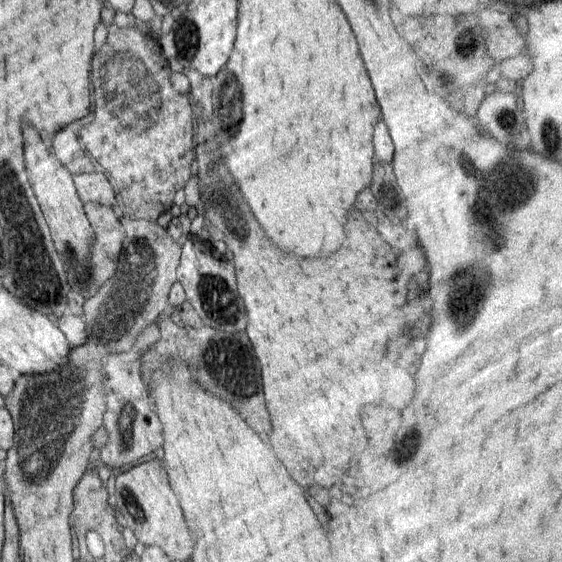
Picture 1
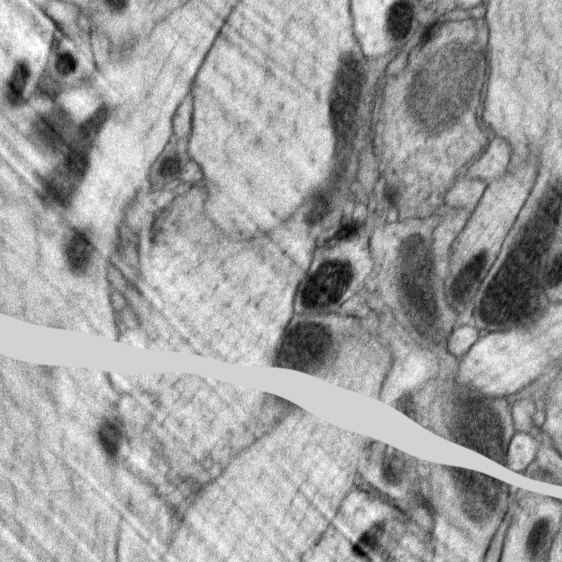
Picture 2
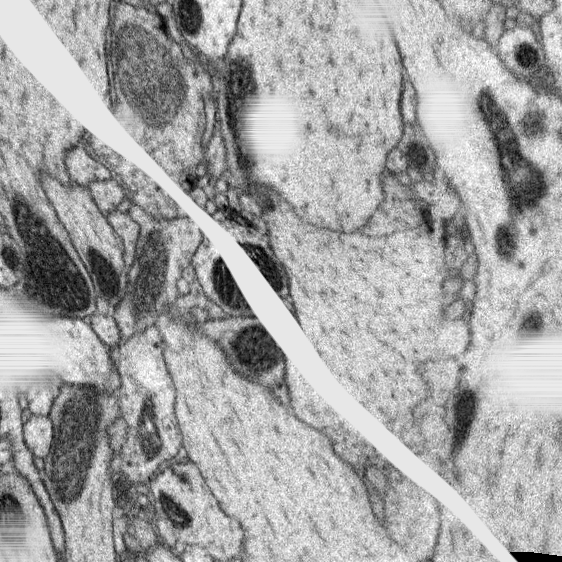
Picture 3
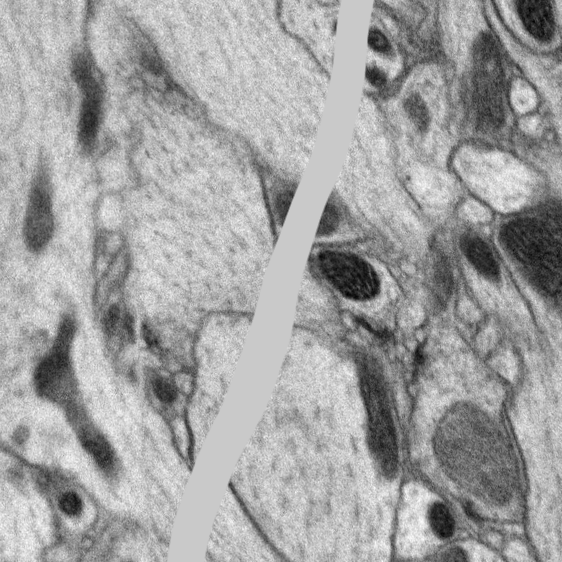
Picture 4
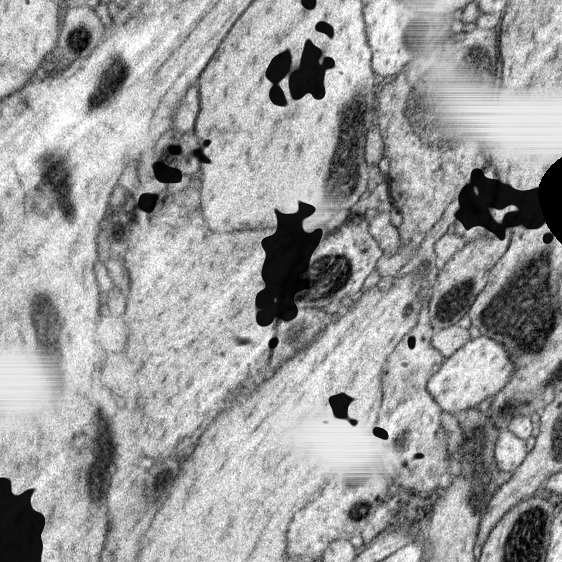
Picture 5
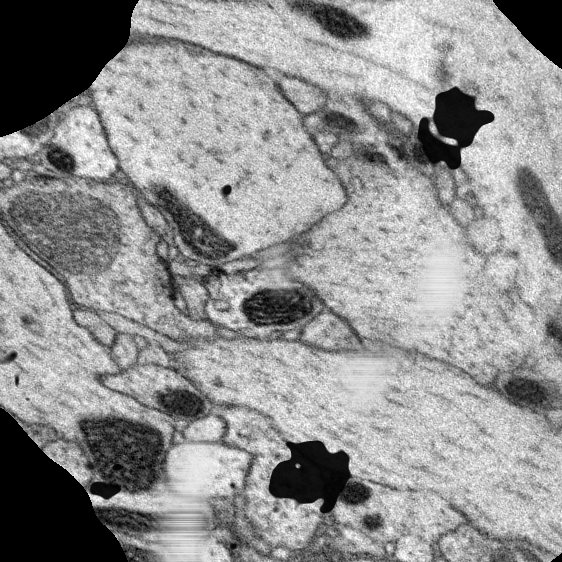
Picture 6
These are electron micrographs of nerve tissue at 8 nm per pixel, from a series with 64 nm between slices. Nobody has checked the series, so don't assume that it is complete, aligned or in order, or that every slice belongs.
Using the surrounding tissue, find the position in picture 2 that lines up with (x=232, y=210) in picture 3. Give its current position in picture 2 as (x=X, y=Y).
(x=350, y=222)

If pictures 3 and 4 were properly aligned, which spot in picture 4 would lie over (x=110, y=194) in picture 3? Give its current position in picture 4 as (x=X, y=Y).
(x=483, y=343)

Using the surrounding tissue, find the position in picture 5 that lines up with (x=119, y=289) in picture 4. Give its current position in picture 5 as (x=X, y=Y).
(x=123, y=257)

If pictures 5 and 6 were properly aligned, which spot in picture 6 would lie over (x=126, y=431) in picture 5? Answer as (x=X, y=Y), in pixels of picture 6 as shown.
(x=525, y=328)

